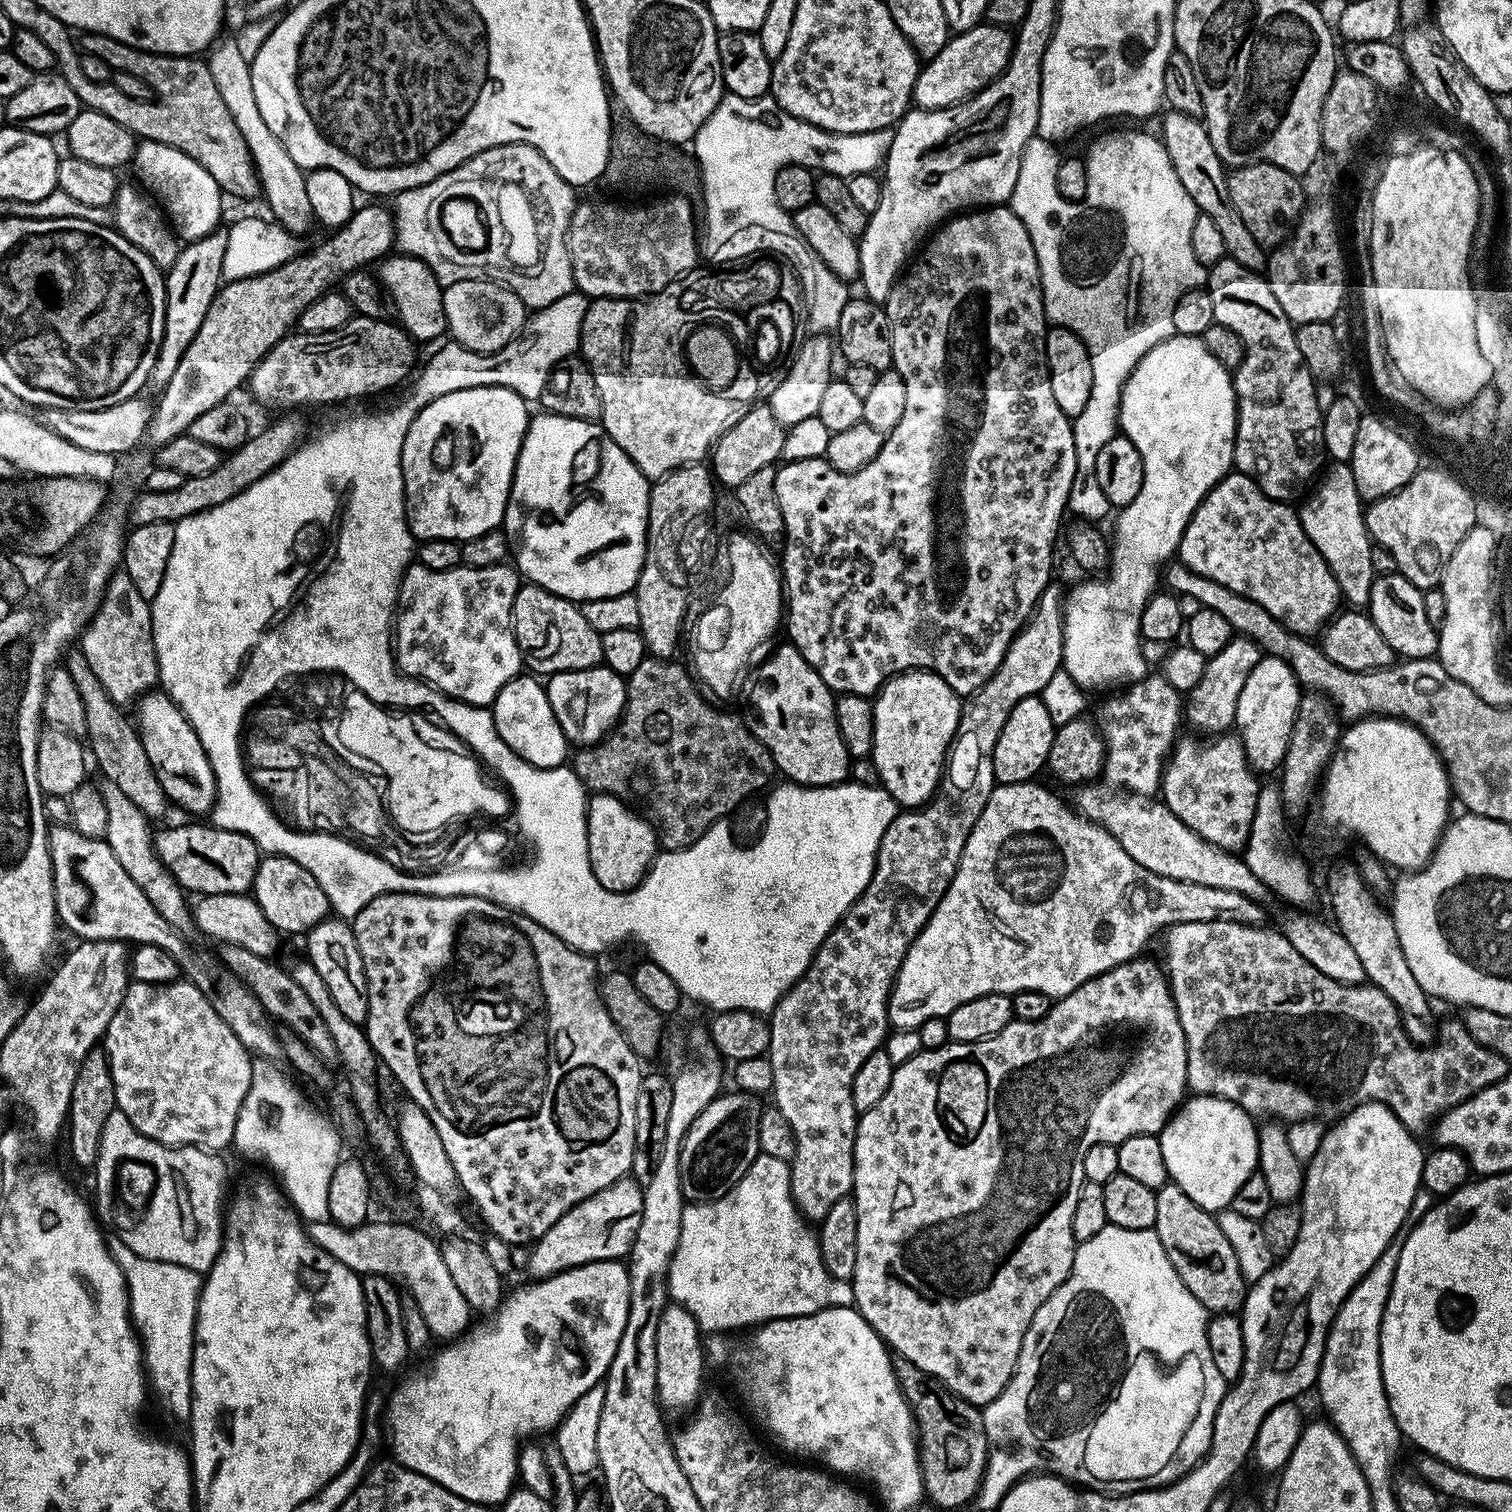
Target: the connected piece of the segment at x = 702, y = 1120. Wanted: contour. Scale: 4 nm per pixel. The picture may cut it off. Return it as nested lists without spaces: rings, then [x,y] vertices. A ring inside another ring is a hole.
[[[731,1091],[713,1098],[706,1110],[694,1118],[686,1134],[680,1151],[680,1185],[685,1201],[707,1204],[726,1195],[761,1155],[761,1097],[751,1096],[749,1092]]]

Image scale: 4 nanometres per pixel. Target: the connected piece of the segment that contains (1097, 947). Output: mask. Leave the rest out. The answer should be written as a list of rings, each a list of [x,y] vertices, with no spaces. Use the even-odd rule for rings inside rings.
[[[1035,781],[1026,783],[999,784],[990,794],[990,802],[986,802],[986,810],[974,822],[974,830],[970,830],[970,838],[966,838],[966,846],[962,850],[962,858],[958,862],[958,870],[946,890],[946,894],[938,902],[934,914],[926,922],[924,929],[916,936],[915,942],[906,950],[902,958],[902,966],[896,971],[896,977],[892,983],[892,992],[888,995],[888,1022],[893,1029],[911,1028],[918,1030],[922,1022],[939,1016],[948,1017],[962,1002],[970,1002],[970,998],[982,998],[982,994],[1006,994],[1022,991],[1038,991],[1051,998],[1059,998],[1078,990],[1082,982],[1110,970],[1114,966],[1124,964],[1128,960],[1135,960],[1140,952],[1148,944],[1148,939],[1159,933],[1161,929],[1167,930],[1173,924],[1185,924],[1186,922],[1238,922],[1239,924],[1259,925],[1264,912],[1257,901],[1246,898],[1234,890],[1222,890],[1214,886],[1202,886],[1182,882],[1174,878],[1166,878],[1146,870],[1146,866],[1138,866],[1126,850],[1100,824],[1088,820],[1079,812],[1068,808],[1055,796],[1054,793],[1039,785]]]

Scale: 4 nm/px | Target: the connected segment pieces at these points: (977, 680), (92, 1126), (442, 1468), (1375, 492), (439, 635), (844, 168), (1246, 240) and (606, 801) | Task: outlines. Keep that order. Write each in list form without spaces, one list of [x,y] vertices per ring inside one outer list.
[[[985,206],[979,210],[968,210],[963,214],[957,214],[950,220],[944,221],[939,228],[935,229],[934,235],[919,249],[918,255],[911,261],[910,267],[897,280],[896,285],[890,290],[887,300],[883,301],[885,310],[890,318],[890,330],[892,331],[892,363],[894,371],[900,375],[906,386],[906,410],[902,414],[902,422],[892,432],[884,437],[882,450],[862,470],[857,472],[839,472],[830,466],[827,459],[818,460],[790,460],[781,463],[776,470],[776,493],[778,494],[778,506],[782,506],[782,522],[784,523],[784,568],[782,564],[782,584],[786,589],[786,628],[788,624],[787,639],[799,650],[802,658],[814,666],[814,670],[826,682],[826,686],[833,693],[858,694],[869,698],[875,697],[876,693],[884,687],[884,683],[899,676],[901,672],[923,670],[934,672],[942,677],[945,682],[956,691],[956,695],[967,698],[984,687],[984,684],[998,666],[1002,666],[1002,658],[1006,658],[1006,650],[1010,642],[1020,633],[1021,628],[1027,624],[1032,617],[1040,596],[1050,586],[1048,580],[1052,576],[1052,547],[1056,544],[1056,531],[1060,528],[1060,519],[1066,516],[1068,506],[1068,495],[1074,486],[1074,474],[1076,473],[1076,451],[1074,450],[1074,434],[1072,433],[1072,420],[1062,414],[1058,402],[1054,398],[1054,390],[1050,390],[1050,374],[1048,373],[1048,359],[1046,358],[1046,317],[1044,314],[1044,288],[1040,285],[1040,267],[1038,258],[1034,254],[1034,242],[1030,242],[1030,234],[1026,226],[1022,226],[1022,218],[1012,212],[1008,206]]]
[[[97,1046],[90,1049],[86,1058],[82,1058],[82,1066],[78,1066],[78,1078],[74,1078],[74,1090],[70,1090],[66,1140],[68,1136],[68,1152],[78,1167],[91,1169],[95,1165],[106,1118],[110,1118],[110,1114],[115,1111],[116,1095],[114,1078],[110,1074],[110,1062],[103,1047]]]
[[[599,1260],[583,1264],[577,1268],[568,1268],[565,1272],[559,1272],[547,1278],[528,1282],[525,1288],[516,1288],[503,1297],[499,1308],[485,1324],[469,1327],[463,1336],[445,1343],[444,1348],[432,1360],[428,1373],[416,1372],[401,1382],[400,1388],[396,1388],[386,1400],[386,1444],[392,1447],[391,1459],[396,1463],[438,1482],[446,1490],[458,1494],[475,1504],[486,1504],[489,1506],[503,1505],[509,1494],[518,1484],[518,1449],[521,1447],[522,1439],[532,1438],[535,1432],[551,1433],[560,1427],[565,1415],[571,1410],[576,1402],[591,1387],[601,1383],[608,1374],[608,1367],[618,1350],[618,1342],[622,1338],[622,1330],[626,1330],[626,1314],[630,1310],[630,1278],[627,1267],[618,1260]]]
[[[1364,414],[1358,422],[1358,435],[1354,441],[1354,454],[1350,463],[1361,501],[1371,502],[1381,500],[1406,486],[1406,482],[1414,478],[1422,461],[1416,457],[1415,446],[1402,433],[1395,432],[1386,421]]]
[[[419,562],[409,564],[396,592],[394,613],[394,655],[396,667],[406,676],[423,680],[439,692],[467,704],[490,706],[496,695],[515,676],[521,675],[522,661],[512,629],[512,607],[522,583],[511,563],[481,568],[451,568],[432,572]]]
[[[725,94],[718,102],[718,106],[714,110],[714,114],[710,114],[710,118],[706,118],[706,122],[698,130],[696,139],[694,141],[694,159],[700,169],[700,178],[702,181],[702,193],[704,192],[704,216],[702,212],[702,220],[708,223],[708,229],[703,229],[702,232],[702,256],[705,261],[713,264],[721,264],[726,262],[730,255],[730,249],[728,249],[728,239],[735,234],[739,228],[769,228],[772,232],[777,232],[780,236],[792,236],[794,229],[792,226],[792,218],[789,213],[782,210],[782,206],[778,206],[778,198],[774,198],[774,178],[778,178],[778,170],[782,170],[788,164],[800,164],[803,168],[811,168],[813,170],[819,170],[824,174],[831,174],[834,176],[849,177],[854,174],[862,174],[863,172],[875,173],[877,169],[883,165],[887,155],[888,147],[892,141],[892,128],[882,128],[879,132],[855,132],[854,134],[842,134],[841,132],[827,132],[822,130],[818,126],[814,126],[810,122],[805,120],[799,120],[794,118],[786,110],[782,110],[776,104],[776,99],[772,95],[759,96],[756,100],[747,100],[746,98],[738,98],[731,94]]]
[[[1171,110],[1165,111],[1163,116],[1164,121],[1160,124],[1160,132],[1158,131],[1159,139],[1164,141],[1164,149],[1174,166],[1174,174],[1178,174],[1178,182],[1182,182],[1186,194],[1194,198],[1197,213],[1215,222],[1222,234],[1227,259],[1238,262],[1238,266],[1251,272],[1263,273],[1268,267],[1269,253],[1256,241],[1254,234],[1250,234],[1246,222],[1242,222],[1234,207],[1230,198],[1226,166],[1220,161],[1210,142],[1210,134],[1204,128],[1203,119]]]
[[[605,792],[593,795],[588,801],[588,861],[594,870],[594,878],[611,892],[630,892],[638,888],[658,855],[658,837],[651,819],[639,816],[635,807],[629,806],[618,796]]]

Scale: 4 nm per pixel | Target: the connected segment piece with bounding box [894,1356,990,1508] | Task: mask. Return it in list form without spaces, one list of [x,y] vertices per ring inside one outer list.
[[[901,1356],[894,1360],[894,1378],[900,1384],[900,1394],[908,1404],[911,1419],[916,1421],[918,1474],[924,1480],[923,1495],[929,1496],[940,1508],[971,1505],[984,1480],[990,1451],[983,1411],[955,1396],[942,1381]]]

